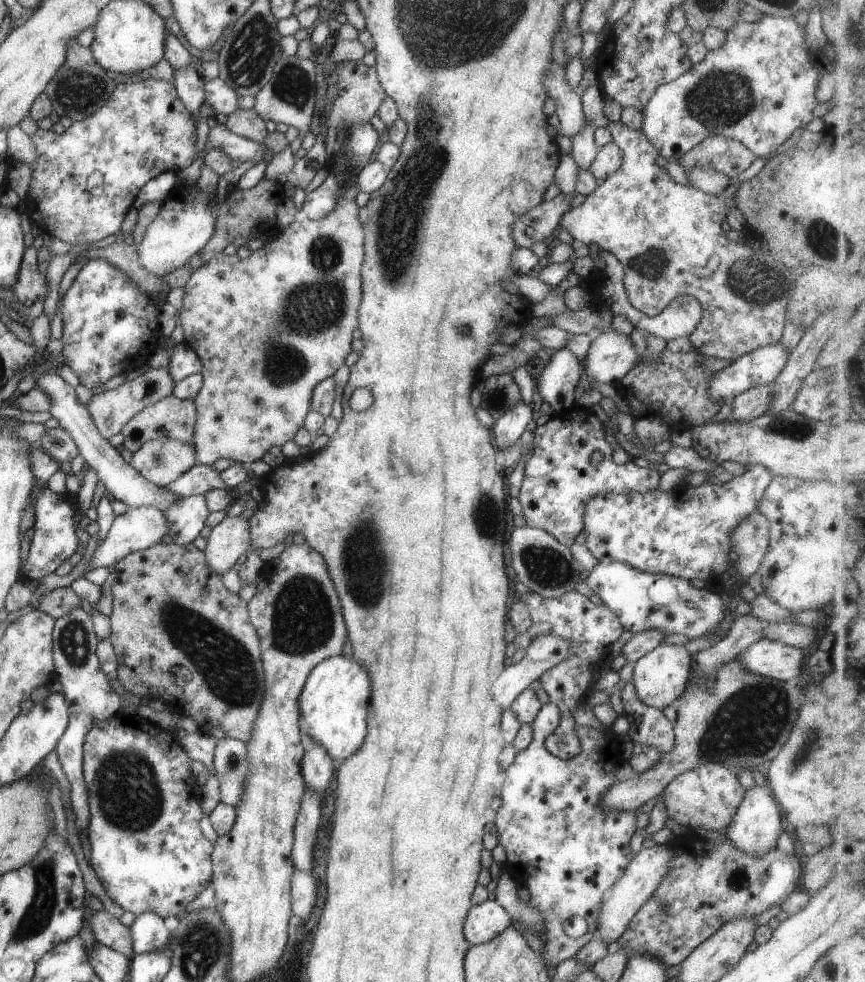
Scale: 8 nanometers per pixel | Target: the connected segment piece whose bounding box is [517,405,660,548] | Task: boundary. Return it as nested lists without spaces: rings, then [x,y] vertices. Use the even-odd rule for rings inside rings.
[[[573,406],[554,413],[545,424],[535,428],[534,447],[526,456],[523,478],[517,496],[522,506],[522,516],[527,526],[541,529],[555,537],[557,542],[569,548],[580,530],[583,530],[585,502],[601,492],[627,494],[657,489],[659,472],[633,464],[629,457],[622,465],[611,459],[611,444],[605,441],[603,424],[589,407]],[[600,452],[601,461],[593,466],[591,455]]]

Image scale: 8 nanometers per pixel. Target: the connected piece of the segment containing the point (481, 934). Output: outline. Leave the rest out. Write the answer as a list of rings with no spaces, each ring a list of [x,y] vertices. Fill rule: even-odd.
[[[495,899],[468,908],[462,931],[470,945],[489,942],[512,924],[510,914]]]

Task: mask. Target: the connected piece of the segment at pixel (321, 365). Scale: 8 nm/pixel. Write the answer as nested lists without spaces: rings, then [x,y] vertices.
[[[351,178],[345,185],[344,188],[340,191],[340,196],[336,201],[336,205],[333,210],[329,211],[329,214],[326,214],[322,219],[318,221],[312,221],[311,219],[303,219],[301,221],[293,221],[286,227],[283,227],[276,231],[275,237],[271,241],[267,241],[262,244],[262,246],[257,249],[251,251],[244,259],[239,258],[236,253],[232,255],[223,255],[219,253],[217,256],[211,258],[209,262],[204,262],[201,266],[198,266],[195,270],[192,270],[192,273],[189,275],[189,278],[183,283],[183,298],[181,299],[181,306],[178,310],[178,318],[180,325],[182,326],[182,331],[184,334],[182,342],[185,343],[193,352],[199,357],[201,361],[202,367],[200,370],[200,374],[202,376],[202,385],[198,390],[198,393],[194,398],[194,405],[196,410],[196,419],[194,422],[193,432],[192,432],[192,440],[194,449],[195,449],[195,465],[211,465],[212,462],[215,462],[217,458],[229,458],[233,463],[242,463],[245,462],[253,462],[254,460],[260,459],[272,446],[278,446],[279,448],[287,442],[287,440],[292,440],[295,436],[295,433],[302,427],[305,415],[310,411],[309,403],[310,396],[312,395],[313,387],[316,384],[319,384],[322,380],[325,380],[327,377],[331,377],[335,370],[342,366],[345,360],[345,356],[349,354],[352,350],[350,347],[350,342],[353,340],[353,336],[351,336],[351,332],[353,329],[357,327],[357,309],[360,303],[361,296],[361,279],[360,279],[360,268],[364,255],[363,248],[363,227],[360,225],[358,219],[358,206],[355,205],[355,195],[359,192],[357,183],[353,178]]]

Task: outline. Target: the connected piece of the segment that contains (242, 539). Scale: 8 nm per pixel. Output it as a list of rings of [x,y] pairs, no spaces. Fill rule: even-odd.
[[[239,515],[225,516],[215,527],[210,528],[202,553],[212,572],[221,576],[235,567],[237,558],[251,548],[249,530],[247,520]]]

